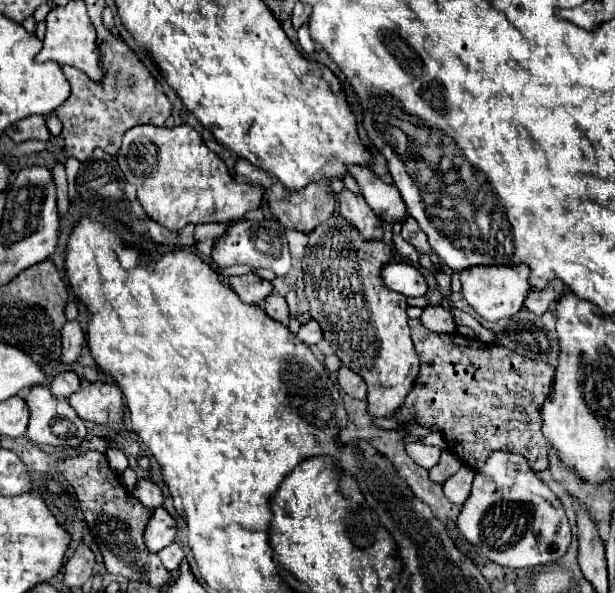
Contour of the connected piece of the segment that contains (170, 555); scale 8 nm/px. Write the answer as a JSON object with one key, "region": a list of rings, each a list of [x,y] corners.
{"region":[[[178,543],[168,545],[168,547],[162,549],[158,555],[160,555],[160,559],[162,559],[162,563],[164,563],[164,567],[166,567],[168,571],[178,571],[178,569],[180,569],[180,563],[182,563],[182,559],[184,559],[184,551],[182,551],[182,547],[180,547]]]}

